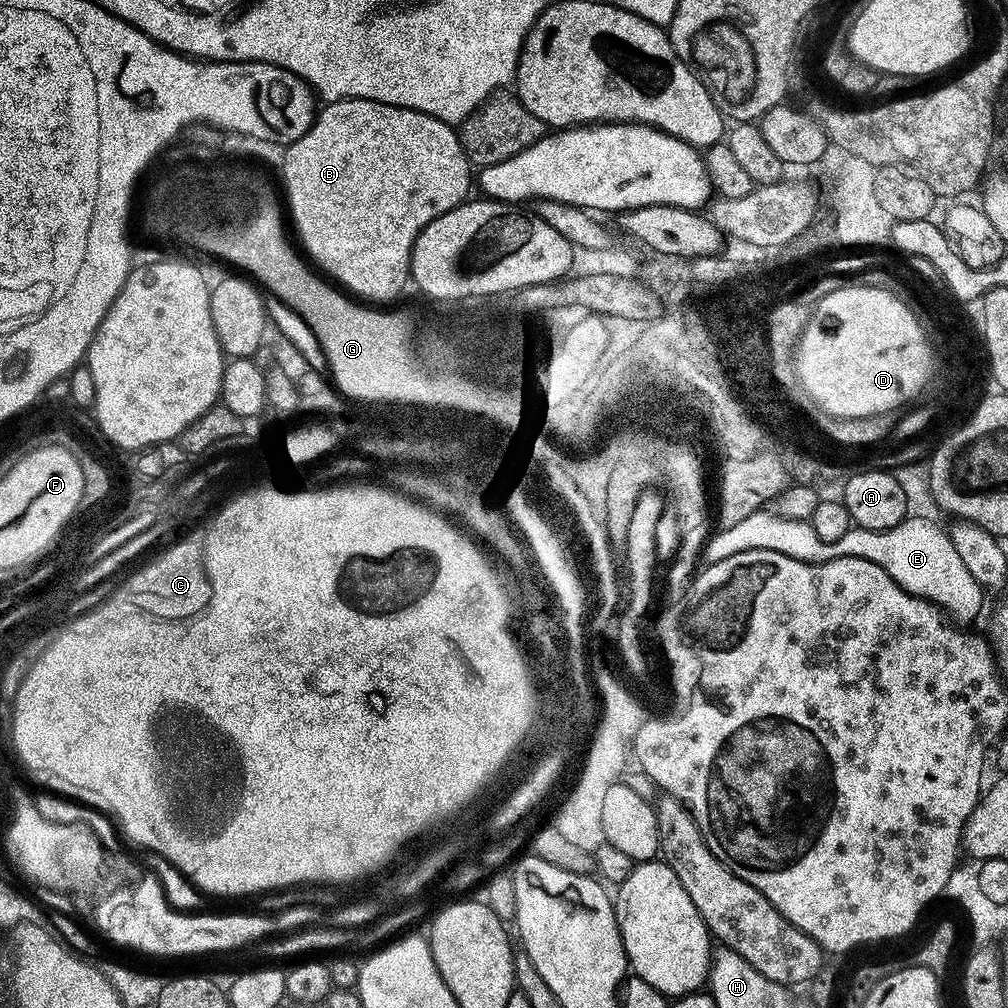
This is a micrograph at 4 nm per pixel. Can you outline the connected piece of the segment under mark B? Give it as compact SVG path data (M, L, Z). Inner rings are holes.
M334 100L323 107L315 113L306 134L287 145L282 175L290 220L296 223L305 253L332 255L320 256L314 264L317 269L325 268L320 269L325 273L332 272L331 279L337 285L352 294L364 292L363 299L368 302L392 300L404 283L409 283L412 247L420 231L469 199L468 191L474 188L473 165L464 153L457 129L425 112L373 100Z

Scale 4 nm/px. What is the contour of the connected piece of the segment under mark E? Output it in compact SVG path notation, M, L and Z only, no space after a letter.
M763 508L735 526L715 531L707 539L702 558L709 565L752 549L775 550L811 564L836 557L866 558L882 566L908 593L940 605L960 624L970 624L979 616L986 595L955 551L947 531L938 522L930 520L905 517L902 523L888 531L870 531L854 526L840 540L826 543L814 533L811 521L783 518Z

